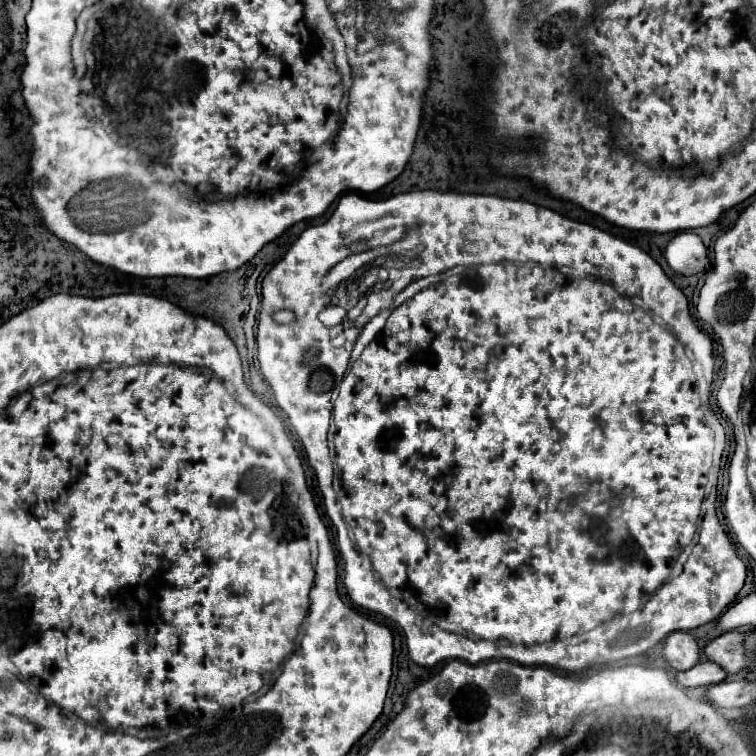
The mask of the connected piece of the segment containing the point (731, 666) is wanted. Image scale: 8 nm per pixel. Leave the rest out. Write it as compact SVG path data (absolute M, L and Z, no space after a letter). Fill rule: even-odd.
M731 630L715 638L705 646L705 656L711 662L717 662L723 666L729 674L737 674L743 668L747 668L747 656L745 656L745 636L739 630Z

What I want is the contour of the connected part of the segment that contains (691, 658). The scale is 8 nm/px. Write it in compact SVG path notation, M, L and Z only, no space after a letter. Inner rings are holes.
M673 632L665 640L663 656L675 670L689 670L701 660L701 646L689 632Z

